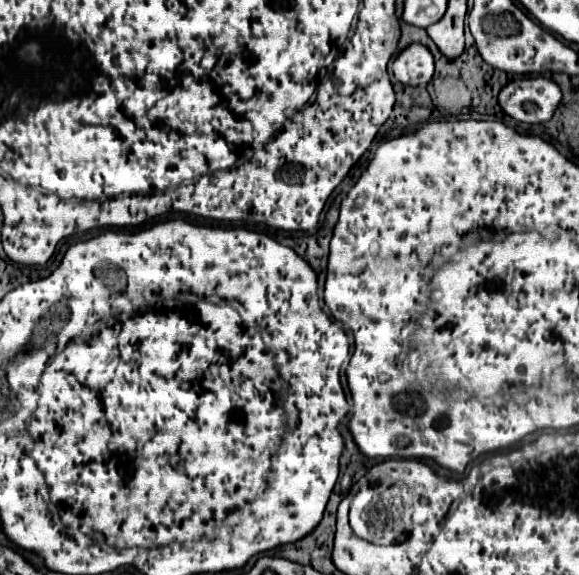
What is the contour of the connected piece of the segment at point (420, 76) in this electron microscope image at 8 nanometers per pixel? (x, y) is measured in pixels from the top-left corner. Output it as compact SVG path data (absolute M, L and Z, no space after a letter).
M420 43L408 45L394 61L394 77L404 85L428 85L434 75L434 57Z

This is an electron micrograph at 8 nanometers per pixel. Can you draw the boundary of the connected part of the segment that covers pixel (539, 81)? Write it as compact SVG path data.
M543 75L510 81L498 95L502 109L516 121L524 123L548 121L560 99L560 87Z

